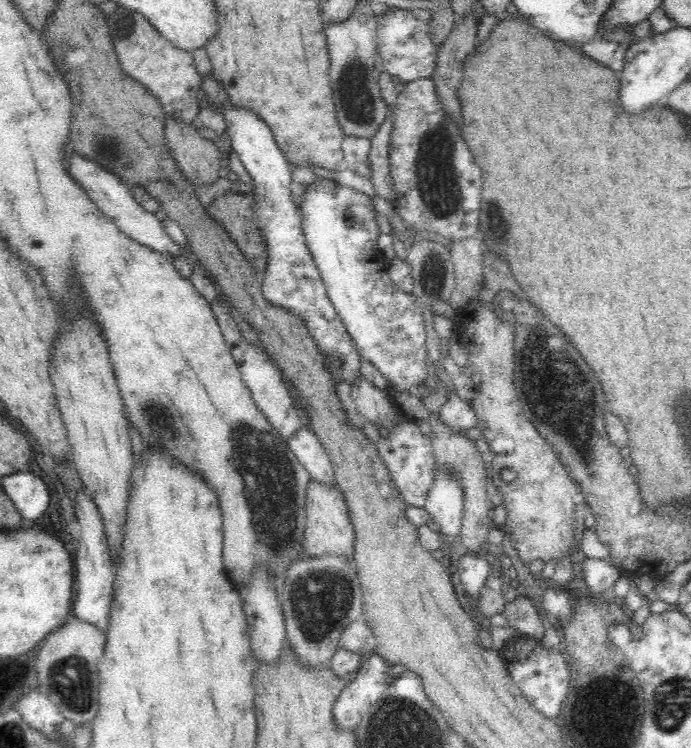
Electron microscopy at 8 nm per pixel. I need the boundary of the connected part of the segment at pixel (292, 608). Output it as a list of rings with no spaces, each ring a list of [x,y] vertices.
[[[336,553],[321,557],[304,555],[298,560],[294,560],[294,564],[290,564],[282,596],[278,596],[278,604],[284,615],[286,642],[296,651],[298,661],[306,669],[315,669],[320,665],[328,666],[336,649],[339,648],[339,640],[344,627],[363,617],[362,593],[357,565],[352,563],[346,555],[336,555]]]

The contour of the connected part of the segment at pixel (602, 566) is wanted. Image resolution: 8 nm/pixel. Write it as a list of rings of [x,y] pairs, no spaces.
[[[585,558],[582,562],[583,578],[591,596],[600,597],[610,594],[610,589],[621,574],[605,560]]]

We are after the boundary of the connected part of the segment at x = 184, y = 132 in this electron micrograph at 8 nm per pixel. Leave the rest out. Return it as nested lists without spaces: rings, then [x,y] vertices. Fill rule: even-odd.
[[[166,116],[165,140],[172,158],[191,186],[209,185],[219,178],[221,149],[216,140],[202,137],[192,122]]]

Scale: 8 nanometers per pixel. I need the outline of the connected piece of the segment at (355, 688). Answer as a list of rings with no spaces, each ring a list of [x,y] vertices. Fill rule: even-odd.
[[[375,653],[366,657],[357,671],[356,678],[342,689],[332,708],[334,723],[340,729],[354,730],[391,679],[389,663]]]

